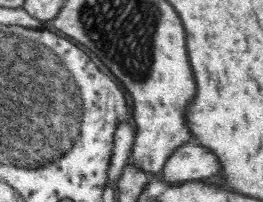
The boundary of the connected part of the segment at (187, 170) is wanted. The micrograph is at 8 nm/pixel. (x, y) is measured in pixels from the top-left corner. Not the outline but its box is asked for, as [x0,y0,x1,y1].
[162,141,222,182]

